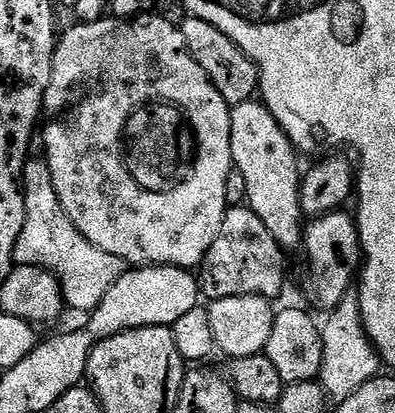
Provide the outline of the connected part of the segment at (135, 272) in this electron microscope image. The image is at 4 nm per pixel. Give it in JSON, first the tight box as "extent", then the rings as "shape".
{"extent":[103,265,201,338],"shape":[[[177,265],[142,266],[130,270],[131,273],[122,272],[119,279],[112,285],[106,294],[103,304],[105,311],[104,338],[111,338],[131,330],[145,328],[145,326],[172,327],[189,311],[197,307],[201,301],[200,292],[197,290],[197,279],[194,275],[179,269]]]}

